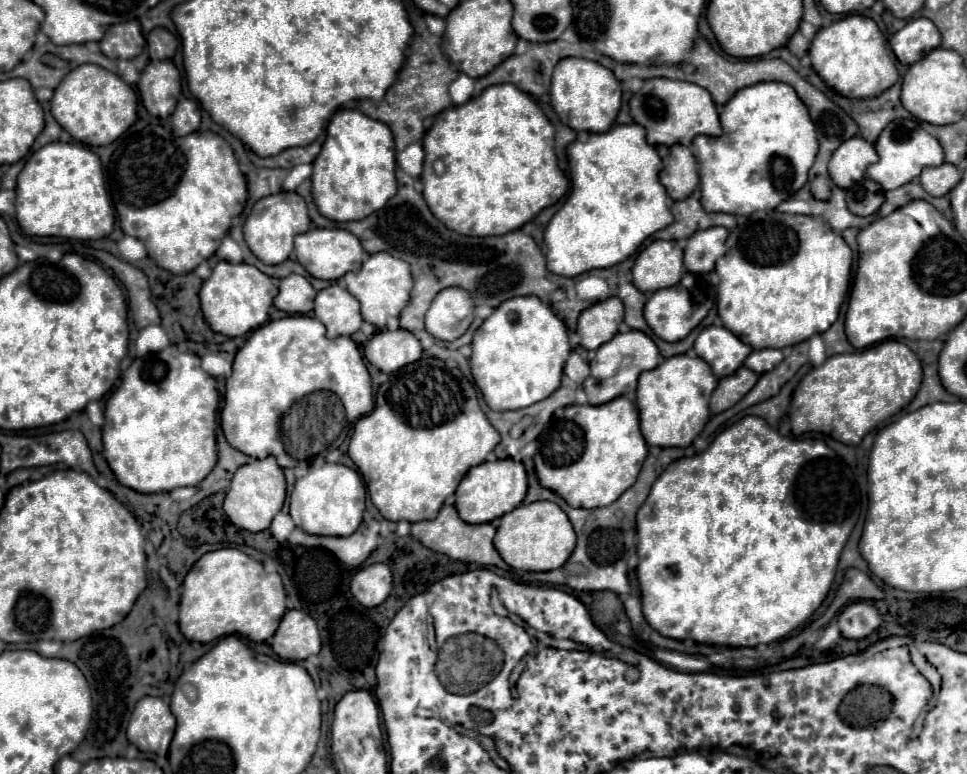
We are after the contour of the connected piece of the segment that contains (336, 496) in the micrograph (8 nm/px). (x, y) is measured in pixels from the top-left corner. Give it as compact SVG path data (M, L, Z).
M319 456L310 462L307 476L295 482L291 492L291 518L295 526L315 536L351 536L365 512L365 484L361 476L343 464L328 463Z

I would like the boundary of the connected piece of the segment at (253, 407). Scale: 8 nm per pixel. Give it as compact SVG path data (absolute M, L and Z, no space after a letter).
M285 316L259 326L237 352L233 374L227 378L221 428L227 442L253 458L275 456L281 468L297 466L279 438L279 418L291 404L315 390L331 390L345 406L347 420L357 422L373 410L371 376L357 344L347 338L325 338L323 324L311 316Z

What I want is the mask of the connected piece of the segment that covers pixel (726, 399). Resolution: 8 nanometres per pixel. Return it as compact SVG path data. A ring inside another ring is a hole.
M741 366L735 374L721 378L711 394L711 402L709 402L711 414L719 414L735 406L757 384L757 380L759 376L753 370L747 370L745 366Z

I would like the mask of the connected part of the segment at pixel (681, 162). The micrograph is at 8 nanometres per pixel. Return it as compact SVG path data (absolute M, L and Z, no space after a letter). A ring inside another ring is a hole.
M671 146L669 156L663 160L663 170L659 174L661 184L673 200L683 200L693 194L699 184L697 162L687 146Z

